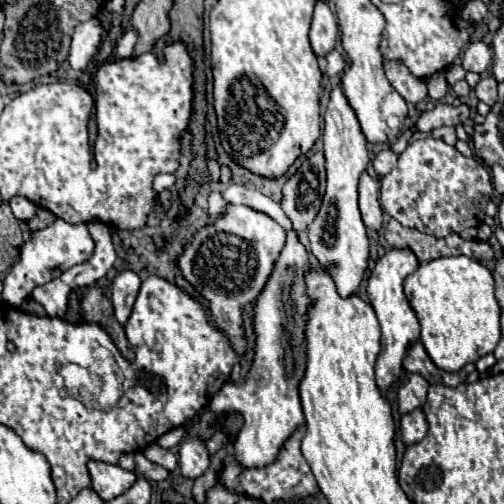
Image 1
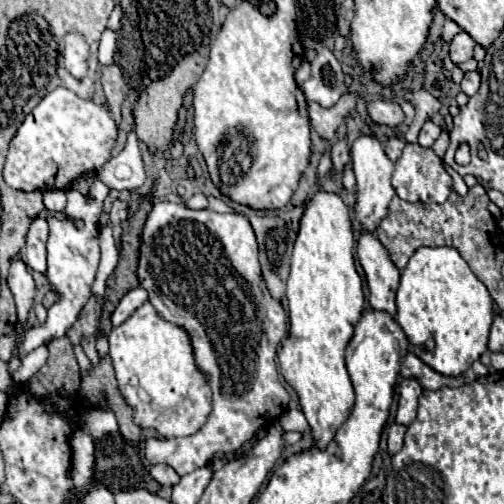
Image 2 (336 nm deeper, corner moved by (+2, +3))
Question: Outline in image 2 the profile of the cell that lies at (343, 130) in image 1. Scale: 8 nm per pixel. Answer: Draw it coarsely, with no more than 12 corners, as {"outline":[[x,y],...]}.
{"outline":[[347,140],[331,146],[333,170],[341,172],[351,162]]}

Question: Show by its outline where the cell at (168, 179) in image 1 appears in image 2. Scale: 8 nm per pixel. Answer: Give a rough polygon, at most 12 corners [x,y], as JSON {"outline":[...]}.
{"outline":[[135,132],[97,178],[115,190],[137,190],[145,182]]}

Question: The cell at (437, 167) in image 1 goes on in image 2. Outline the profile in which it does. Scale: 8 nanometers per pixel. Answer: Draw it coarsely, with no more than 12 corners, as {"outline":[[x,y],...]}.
{"outline":[[407,144],[393,188],[407,202],[449,198],[453,180],[431,148]]}

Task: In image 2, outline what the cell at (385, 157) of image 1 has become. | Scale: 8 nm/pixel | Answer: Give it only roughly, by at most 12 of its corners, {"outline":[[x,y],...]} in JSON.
{"outline":[[389,138],[385,154],[391,162],[401,156],[405,144],[403,138]]}

